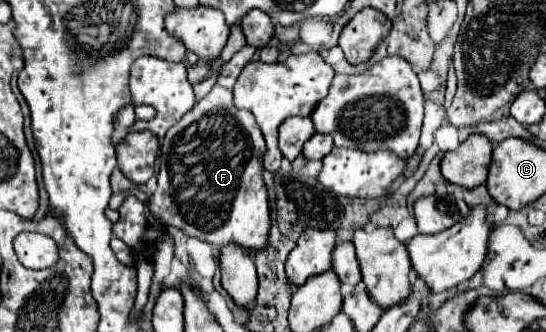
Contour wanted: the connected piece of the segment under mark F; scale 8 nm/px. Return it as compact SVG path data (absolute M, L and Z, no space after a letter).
M213 86L211 92L197 102L197 106L185 114L175 126L171 126L163 138L161 146L161 168L157 174L157 190L149 198L149 210L163 226L173 226L183 230L187 236L209 242L217 248L235 244L239 248L259 252L267 248L271 216L269 216L269 196L263 182L261 154L265 152L265 142L261 130L247 110L237 110L233 106L233 92L221 86Z

